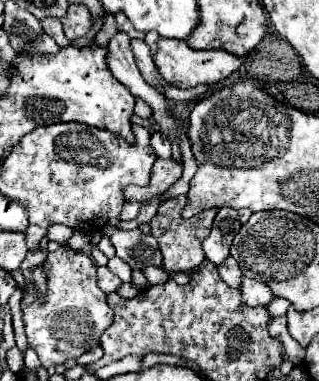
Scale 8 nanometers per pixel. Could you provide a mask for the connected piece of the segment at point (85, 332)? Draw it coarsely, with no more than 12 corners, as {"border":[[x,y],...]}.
{"border":[[49,242],[21,300],[41,364],[99,346],[113,312],[85,252]]}

